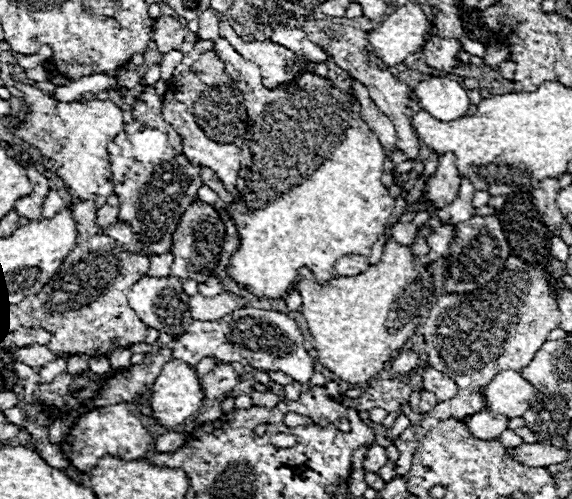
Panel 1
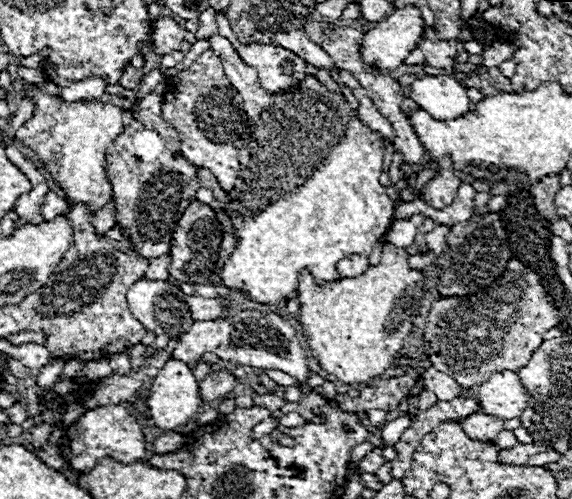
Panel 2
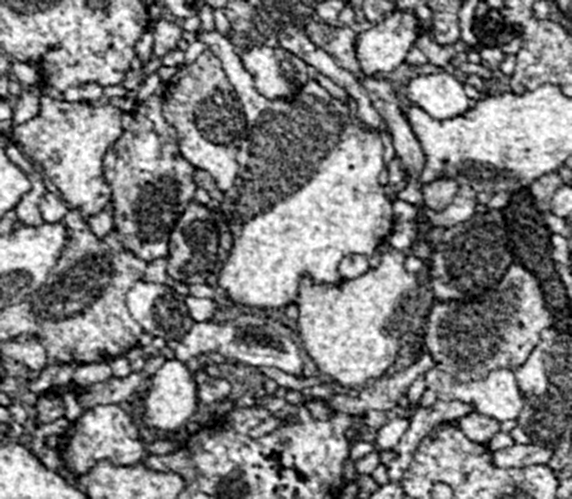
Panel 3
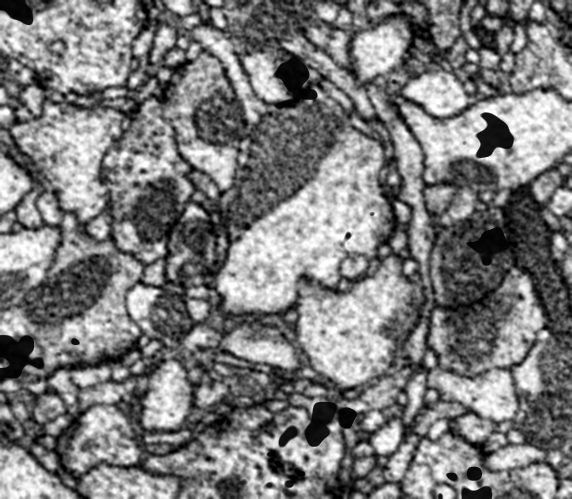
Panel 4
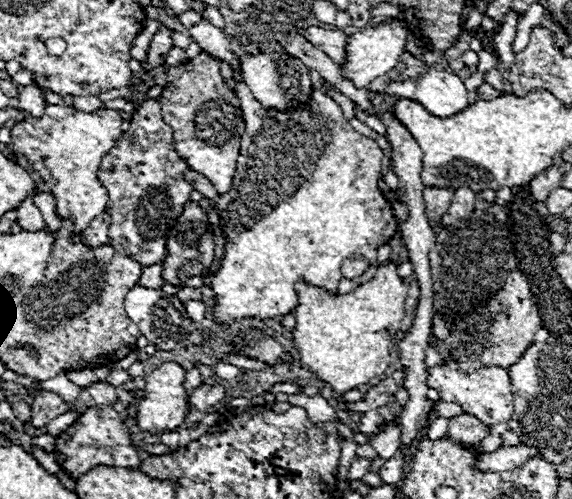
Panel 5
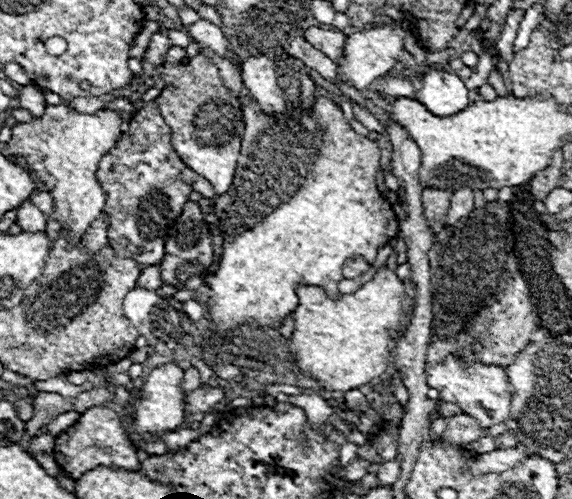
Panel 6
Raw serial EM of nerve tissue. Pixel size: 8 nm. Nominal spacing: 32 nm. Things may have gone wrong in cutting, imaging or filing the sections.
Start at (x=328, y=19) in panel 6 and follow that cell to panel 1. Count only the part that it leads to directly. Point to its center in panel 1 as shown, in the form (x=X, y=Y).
(x=337, y=8)

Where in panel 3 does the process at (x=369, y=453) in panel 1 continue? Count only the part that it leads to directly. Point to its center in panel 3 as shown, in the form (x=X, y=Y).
(x=367, y=465)

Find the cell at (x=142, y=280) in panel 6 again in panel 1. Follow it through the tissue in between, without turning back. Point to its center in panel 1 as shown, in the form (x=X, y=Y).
(x=160, y=266)

